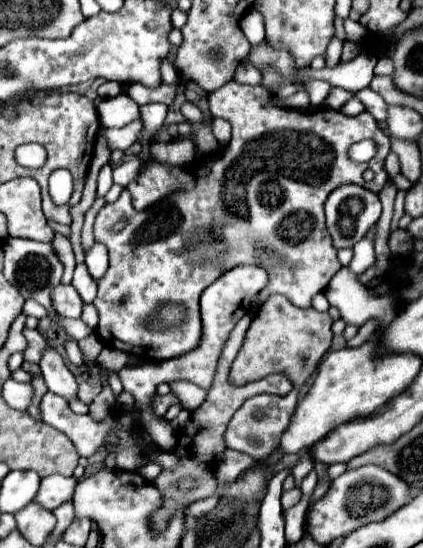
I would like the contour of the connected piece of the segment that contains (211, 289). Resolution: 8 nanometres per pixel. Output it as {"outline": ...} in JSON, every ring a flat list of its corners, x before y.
{"outline":[[237,265,235,271,225,271,225,275,221,279,215,279,201,295,201,323,203,323,203,339,199,343,199,347,187,355,181,355,177,359,167,359,161,363,143,363,139,367,125,367,121,371,113,371,119,375,123,389,129,391,135,397,135,409,141,413,141,421,143,421,143,429,151,435,151,439,157,443,157,447,161,449,173,449,175,443,175,431,169,427,169,423,161,417,153,415,153,411,149,411,149,403,151,397,155,395,155,389,159,383,169,383,169,381,177,381,177,379,187,379,203,389,211,387,213,375,215,375,215,365,217,359,221,355,221,347,225,343,225,339,229,337,229,331,235,327,235,323,241,319,241,313,245,309,243,301,249,305,251,297,257,295,263,287,267,285,267,273,263,267,253,267,253,265]]}

